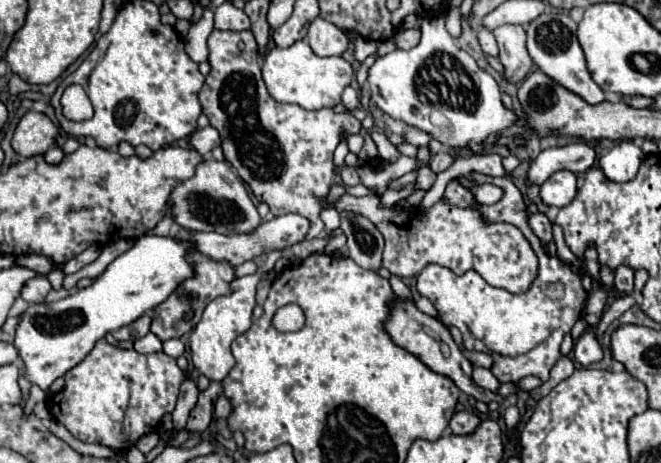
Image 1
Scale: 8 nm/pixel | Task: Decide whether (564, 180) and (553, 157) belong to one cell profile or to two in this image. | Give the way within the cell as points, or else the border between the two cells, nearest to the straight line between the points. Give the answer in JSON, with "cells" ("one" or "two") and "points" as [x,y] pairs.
{"cells":"two","points":[[538,188],[554,172],[570,170],[570,172],[576,175]]}

